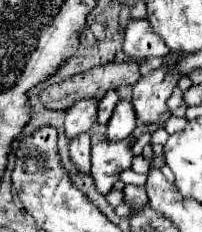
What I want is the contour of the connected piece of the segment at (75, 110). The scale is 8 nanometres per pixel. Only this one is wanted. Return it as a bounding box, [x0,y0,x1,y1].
[66,100,96,140]

